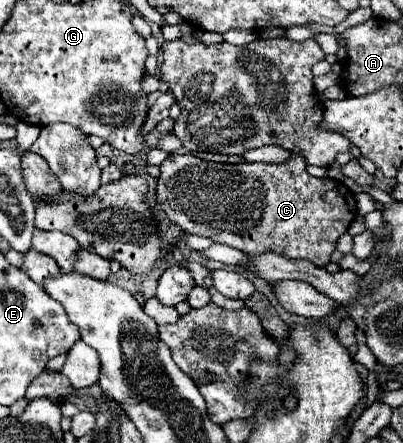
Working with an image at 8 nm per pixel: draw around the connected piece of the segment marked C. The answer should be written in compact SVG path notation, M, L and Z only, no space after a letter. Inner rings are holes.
M291 153L289 161L285 163L211 163L203 161L195 155L171 155L161 165L161 175L157 179L157 203L161 205L163 213L185 229L191 235L209 237L217 243L225 243L239 251L261 255L261 253L277 253L287 259L307 259L313 261L317 267L325 267L329 263L331 253L335 251L337 239L347 231L351 221L357 215L355 195L345 189L335 179L317 179L307 173L307 161Z

